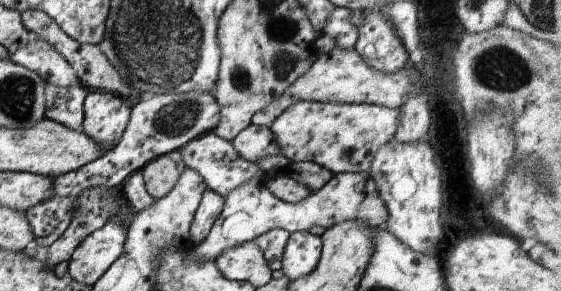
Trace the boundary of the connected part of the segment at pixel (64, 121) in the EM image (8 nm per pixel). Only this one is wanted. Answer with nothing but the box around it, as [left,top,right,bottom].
[45,84,89,131]

